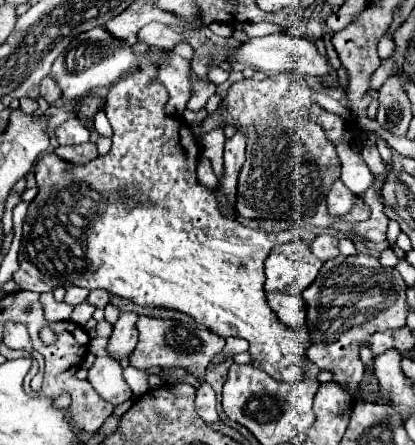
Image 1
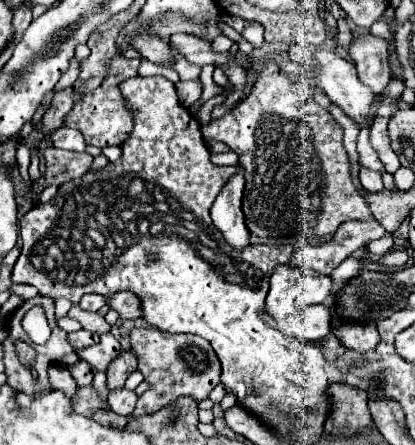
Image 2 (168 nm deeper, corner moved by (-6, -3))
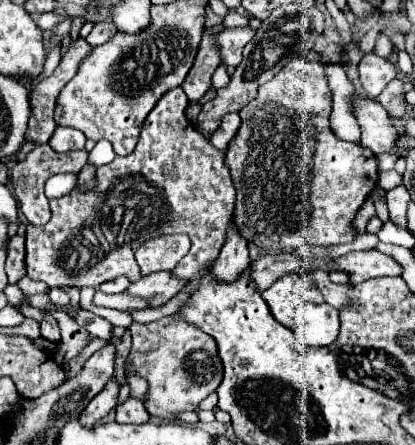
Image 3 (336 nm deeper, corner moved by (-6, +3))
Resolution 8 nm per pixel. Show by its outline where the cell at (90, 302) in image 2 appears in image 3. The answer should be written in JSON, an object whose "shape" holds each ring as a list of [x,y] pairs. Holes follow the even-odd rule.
{"shape":[[[96,290],[92,304],[104,306],[104,308],[114,308],[114,310],[124,310],[124,312],[134,312],[134,310],[146,308],[146,302],[142,302],[142,298],[134,298],[130,292],[104,294],[104,292]]]}

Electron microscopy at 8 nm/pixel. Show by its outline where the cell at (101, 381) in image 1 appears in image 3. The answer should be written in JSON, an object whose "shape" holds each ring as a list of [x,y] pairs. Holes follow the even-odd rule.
{"shape":[[[130,398],[128,402],[124,402],[116,408],[116,422],[120,422],[120,424],[146,424],[146,422],[150,422],[150,414],[146,412],[146,408],[140,400]]]}

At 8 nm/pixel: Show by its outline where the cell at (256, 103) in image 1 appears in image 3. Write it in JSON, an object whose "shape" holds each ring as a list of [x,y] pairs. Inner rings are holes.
{"shape":[[[310,52],[308,56],[298,56],[294,60],[290,60],[270,82],[262,84],[258,88],[256,98],[244,106],[244,110],[240,112],[242,124],[240,130],[236,132],[236,136],[230,140],[228,148],[226,148],[226,166],[230,170],[234,188],[236,188],[236,206],[234,206],[234,222],[240,230],[240,234],[256,244],[258,248],[266,248],[266,250],[282,250],[282,252],[290,252],[302,246],[324,246],[324,244],[340,244],[340,242],[352,242],[354,240],[354,230],[352,230],[352,220],[358,212],[358,208],[364,204],[364,200],[370,196],[370,192],[376,188],[378,184],[378,174],[376,174],[376,156],[362,148],[356,146],[352,142],[344,142],[340,140],[332,130],[330,130],[330,122],[328,116],[332,112],[332,92],[328,86],[328,78],[326,78],[326,70],[324,70],[324,60],[318,52]]]}

